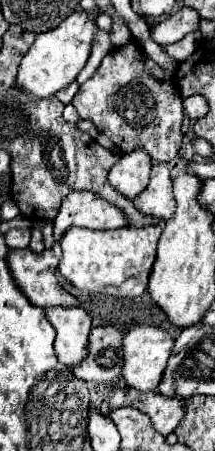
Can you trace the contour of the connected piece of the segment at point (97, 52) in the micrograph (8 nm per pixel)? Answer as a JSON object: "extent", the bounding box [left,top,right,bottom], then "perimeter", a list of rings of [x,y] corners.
{"extent":[75,30,113,84],"perimeter":[[[97,30],[97,32],[95,32],[95,38],[93,38],[93,48],[91,48],[89,60],[87,60],[87,64],[83,66],[83,70],[79,72],[79,76],[77,76],[75,82],[77,82],[77,84],[83,84],[87,78],[91,78],[93,72],[97,70],[101,58],[103,58],[105,54],[109,54],[111,48],[113,48],[113,44],[111,44],[111,40],[109,40],[109,34],[107,34],[105,30]]]}

